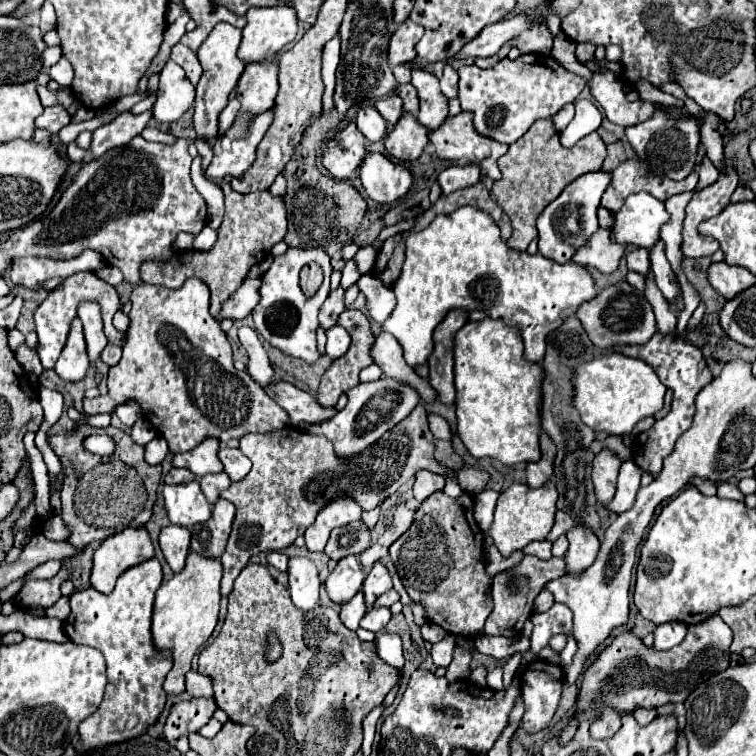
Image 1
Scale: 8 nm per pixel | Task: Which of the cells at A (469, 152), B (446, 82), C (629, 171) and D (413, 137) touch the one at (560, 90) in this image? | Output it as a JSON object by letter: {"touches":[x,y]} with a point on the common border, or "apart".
{"A":{"touches":[480,132]},"B":{"touches":[458,83]},"C":"apart","D":"apart"}

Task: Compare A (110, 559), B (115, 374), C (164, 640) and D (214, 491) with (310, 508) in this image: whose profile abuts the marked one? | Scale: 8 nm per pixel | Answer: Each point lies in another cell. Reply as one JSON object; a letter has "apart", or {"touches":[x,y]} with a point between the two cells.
{"A":"apart","B":{"touches":[264,432]},"C":{"touches":[221,577]},"D":{"touches":[225,489]}}

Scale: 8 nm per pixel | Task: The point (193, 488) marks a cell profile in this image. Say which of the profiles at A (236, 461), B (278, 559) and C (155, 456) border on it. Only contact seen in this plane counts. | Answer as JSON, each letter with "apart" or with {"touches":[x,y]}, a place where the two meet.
{"A":"apart","B":"apart","C":"apart"}

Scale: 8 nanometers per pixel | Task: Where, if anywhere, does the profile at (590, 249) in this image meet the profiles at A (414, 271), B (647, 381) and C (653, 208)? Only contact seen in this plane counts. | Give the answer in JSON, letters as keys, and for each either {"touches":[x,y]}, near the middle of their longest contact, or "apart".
{"A":{"touches":[580,264]},"B":"apart","C":{"touches":[616,240]}}

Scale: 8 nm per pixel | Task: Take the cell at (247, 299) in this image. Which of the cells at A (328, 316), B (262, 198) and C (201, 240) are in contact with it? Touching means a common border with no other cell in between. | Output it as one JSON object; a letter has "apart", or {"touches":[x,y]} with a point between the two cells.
{"A":"apart","B":{"touches":[229,298]},"C":"apart"}

